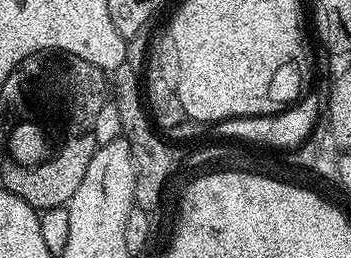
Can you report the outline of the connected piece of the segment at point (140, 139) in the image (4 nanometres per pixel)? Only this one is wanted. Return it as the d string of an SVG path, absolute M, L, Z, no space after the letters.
M126 62L118 66L115 72L111 73L110 92L118 106L118 114L122 114L122 126L136 167L135 207L153 210L152 208L159 206L160 195L163 194L164 187L167 186L180 156L166 141L159 140L155 136L157 133L154 131L154 125L142 103L142 80L138 72L131 68L131 63Z

